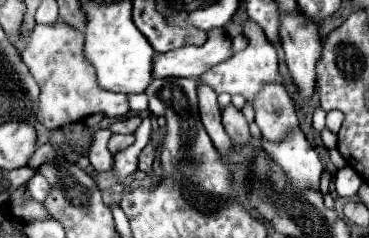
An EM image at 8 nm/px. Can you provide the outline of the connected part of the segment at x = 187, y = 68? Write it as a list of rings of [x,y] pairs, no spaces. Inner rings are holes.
[[[214,29],[202,47],[186,45],[168,53],[154,55],[152,77],[188,77],[198,79],[206,69],[226,61],[232,55],[230,37],[222,29]]]

